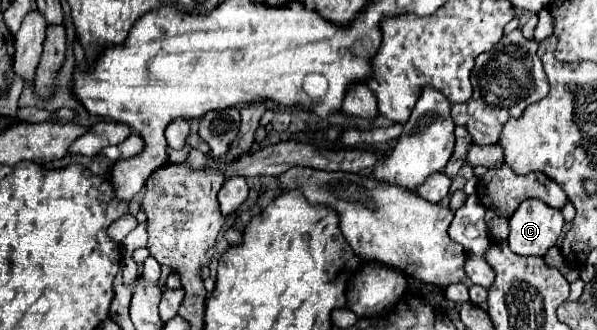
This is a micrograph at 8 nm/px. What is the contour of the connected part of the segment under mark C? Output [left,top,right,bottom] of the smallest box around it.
[509,199,563,255]

